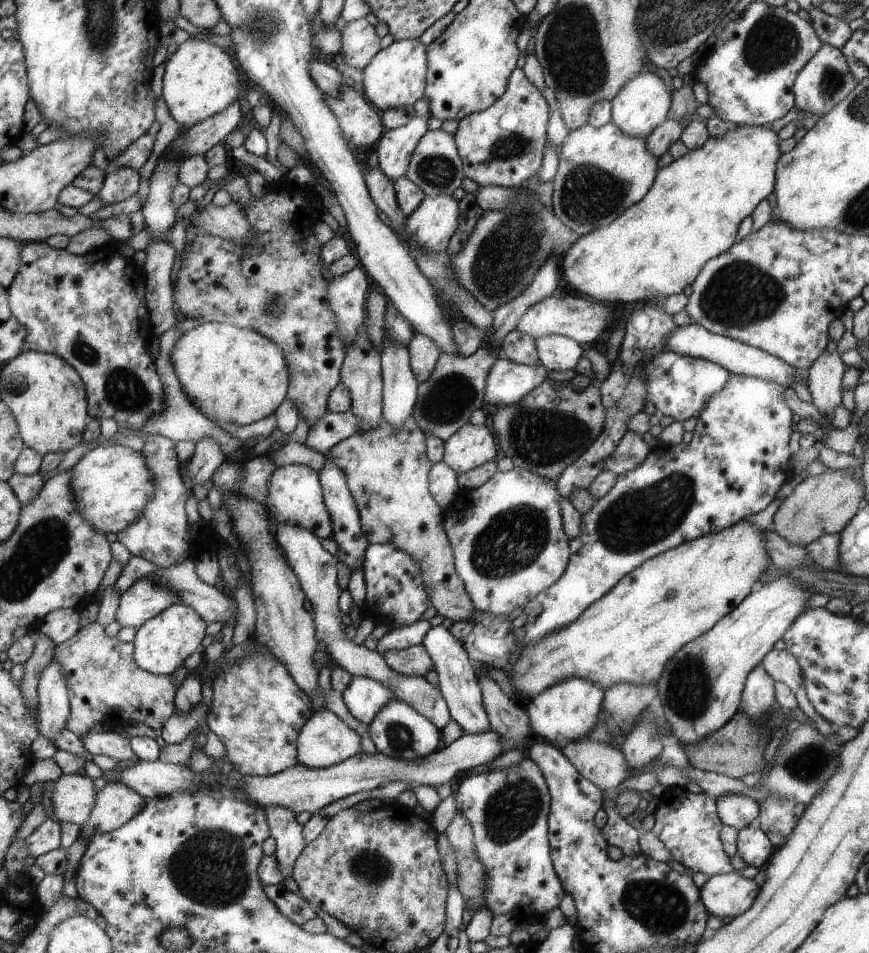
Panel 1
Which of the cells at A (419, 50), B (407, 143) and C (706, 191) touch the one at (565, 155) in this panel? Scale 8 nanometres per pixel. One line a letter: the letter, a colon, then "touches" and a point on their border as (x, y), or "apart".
A: apart
B: apart
C: touches (624, 210)

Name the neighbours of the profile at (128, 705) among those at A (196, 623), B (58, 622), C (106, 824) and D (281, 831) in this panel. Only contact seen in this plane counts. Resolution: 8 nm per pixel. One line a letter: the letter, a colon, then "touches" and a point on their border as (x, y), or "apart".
A: touches (149, 671)
B: touches (70, 637)
C: apart
D: apart

